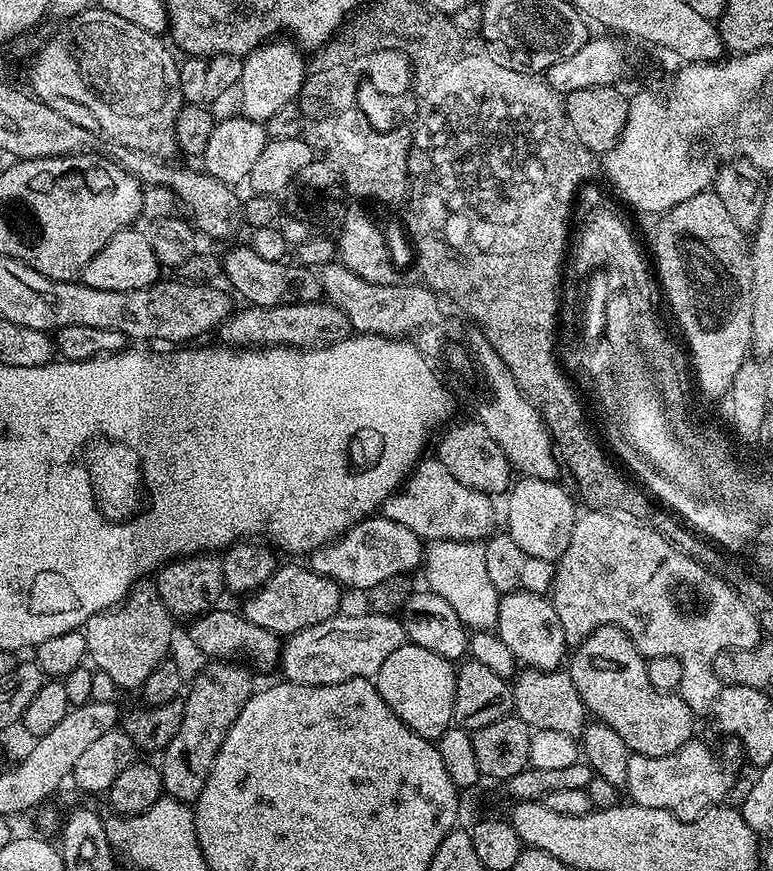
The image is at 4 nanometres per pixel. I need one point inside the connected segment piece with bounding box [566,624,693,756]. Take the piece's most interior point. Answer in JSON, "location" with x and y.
{"location":[610,673]}

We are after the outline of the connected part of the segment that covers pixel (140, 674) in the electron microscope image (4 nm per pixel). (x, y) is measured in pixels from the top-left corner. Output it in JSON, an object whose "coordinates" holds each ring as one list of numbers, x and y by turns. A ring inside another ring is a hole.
{"coordinates":[[145,578,138,581,128,591,126,599,115,604,113,608,108,608,105,612,99,612,89,618,82,631,86,638,88,656,90,660,93,660,91,663,99,671,110,674,110,678,114,678,117,689,136,688,136,690,140,690,143,689,146,678,150,678,152,671,169,655,168,647,172,644,172,623,174,623,174,617,171,612,166,610,155,583,151,579]]}

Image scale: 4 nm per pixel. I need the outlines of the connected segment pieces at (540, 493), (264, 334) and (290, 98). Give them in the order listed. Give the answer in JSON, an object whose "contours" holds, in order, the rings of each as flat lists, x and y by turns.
{"contours":[[[524,476,511,485,506,496,507,535,512,537,526,554,550,562,559,560,566,552,578,515,571,496,559,484,553,480]],[[317,302,314,304,283,304,258,308,244,306,244,309,233,311,218,328,224,342,231,342,241,348,253,346,291,346,301,350,311,349,313,346,333,344,335,340,343,340,349,335,350,325,346,314,331,302]],[[272,38,253,48,243,57,242,78,238,85,240,92,239,115,248,120,266,122,282,110,282,106,293,103,299,97,306,75,306,56,291,39]]]}

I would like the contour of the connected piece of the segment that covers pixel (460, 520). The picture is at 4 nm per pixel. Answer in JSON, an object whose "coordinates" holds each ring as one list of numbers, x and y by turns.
{"coordinates":[[435,458,421,459,412,470,412,475,396,489,392,495,387,496,382,505,382,515,390,518,390,522,398,522,406,526,406,530,414,530,414,534,421,540,478,540,487,541,488,537,497,531,496,508,493,497,482,494,470,486,462,486,446,466]]}

